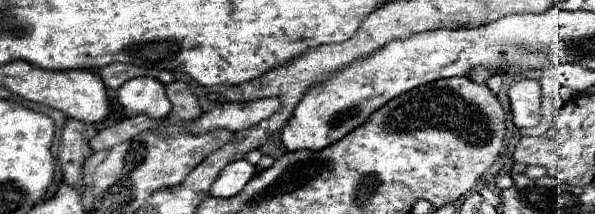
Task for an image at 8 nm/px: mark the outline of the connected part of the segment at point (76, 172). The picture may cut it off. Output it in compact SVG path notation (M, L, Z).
M67 118L63 126L63 136L59 144L59 164L63 170L63 180L83 192L83 160L93 154L89 140L97 134L93 124L85 124L75 118Z

